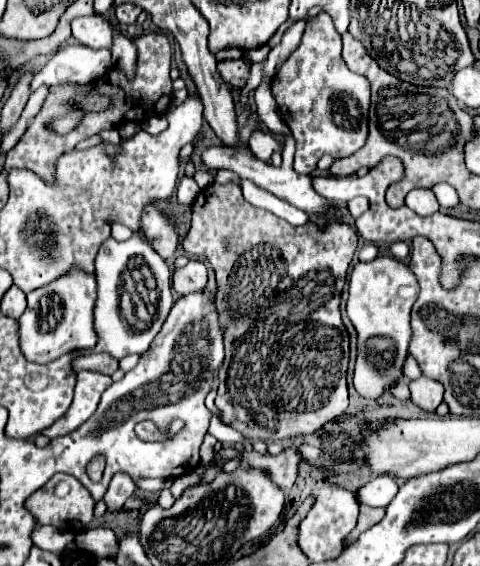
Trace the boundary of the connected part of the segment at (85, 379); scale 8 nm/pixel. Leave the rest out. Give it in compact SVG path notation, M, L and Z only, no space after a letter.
M80 370L76 376L76 388L74 388L74 402L70 410L56 420L50 428L44 430L48 438L58 438L64 434L70 434L80 424L84 424L96 410L102 392L112 384L110 376L104 376L100 372L92 370Z

